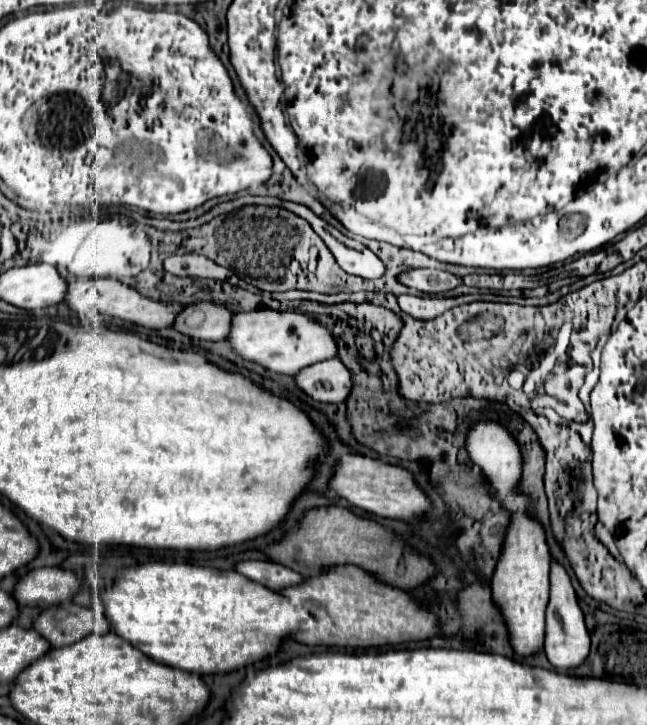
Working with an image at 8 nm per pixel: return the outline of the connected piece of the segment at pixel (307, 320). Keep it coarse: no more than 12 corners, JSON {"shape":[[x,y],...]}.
{"shape":[[295,311],[233,315],[241,359],[281,375],[331,359],[329,329]]}

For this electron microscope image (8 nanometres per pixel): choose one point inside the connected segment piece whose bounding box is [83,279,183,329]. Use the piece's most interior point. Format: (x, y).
(113, 298)

